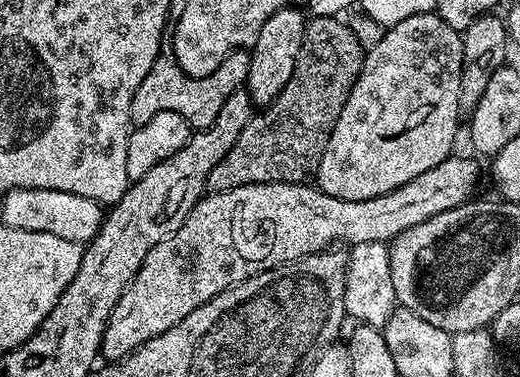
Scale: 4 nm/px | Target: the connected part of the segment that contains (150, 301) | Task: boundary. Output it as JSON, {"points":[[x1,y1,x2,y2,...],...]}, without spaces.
{"points":[[447,158,442,160,442,164,430,168,430,172,422,172,422,176,402,184,402,188,357,202,335,198,304,182,251,182,242,188,205,193,186,216,182,228,146,252,146,260,136,273,136,279,125,288,114,312,110,312,104,333,103,357,108,360,125,358,146,344,146,340,174,328,174,324,190,316,194,308,263,270,273,270,276,266,327,251,335,247,332,246,335,242,348,242,349,247,371,242,388,244,406,232,406,228,414,228,414,224,422,224,430,220,430,216,438,216,462,205,469,201,471,194,468,193,480,182,480,166,475,162,477,159,472,158]]}

